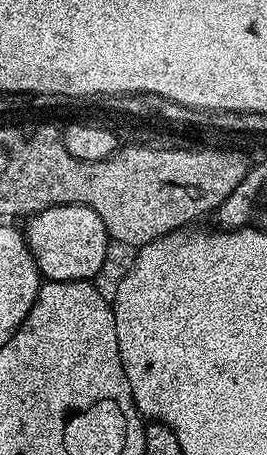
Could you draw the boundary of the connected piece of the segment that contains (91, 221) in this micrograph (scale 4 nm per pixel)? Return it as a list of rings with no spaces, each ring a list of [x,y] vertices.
[[[57,203],[55,207],[37,211],[25,223],[28,224],[22,227],[24,238],[28,240],[30,253],[45,280],[57,283],[97,278],[95,275],[108,259],[110,240],[102,217],[98,217],[94,209],[81,203]]]

